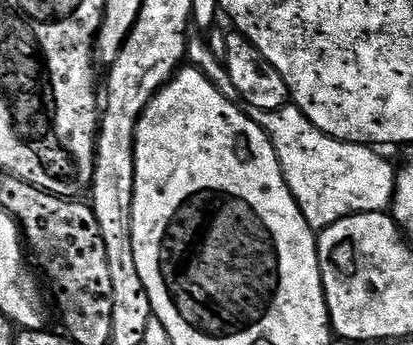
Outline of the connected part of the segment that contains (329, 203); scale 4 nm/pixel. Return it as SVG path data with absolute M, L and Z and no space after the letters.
M292 103L275 111L259 111L259 107L245 105L244 111L271 139L275 147L275 155L279 159L279 167L283 171L283 179L295 203L299 203L299 211L303 211L303 219L307 219L313 230L326 229L360 213L384 213L392 206L397 173L387 158L377 154L380 152L376 148L340 141L319 131L319 127L315 127L315 123L311 123L311 119L307 119L307 115L303 115L303 111L299 111Z

